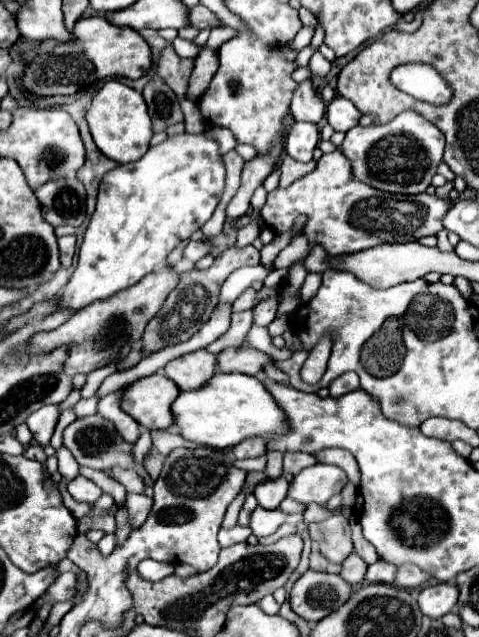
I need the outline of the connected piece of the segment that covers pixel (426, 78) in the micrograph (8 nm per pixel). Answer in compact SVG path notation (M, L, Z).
M398 65L390 73L390 81L408 95L420 101L444 105L452 99L452 89L432 65Z

